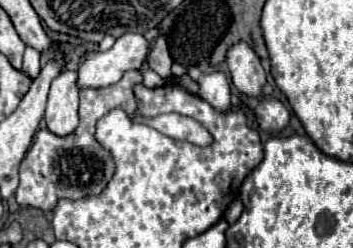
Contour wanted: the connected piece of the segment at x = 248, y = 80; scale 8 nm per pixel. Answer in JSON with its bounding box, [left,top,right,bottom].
[226,41,266,97]

